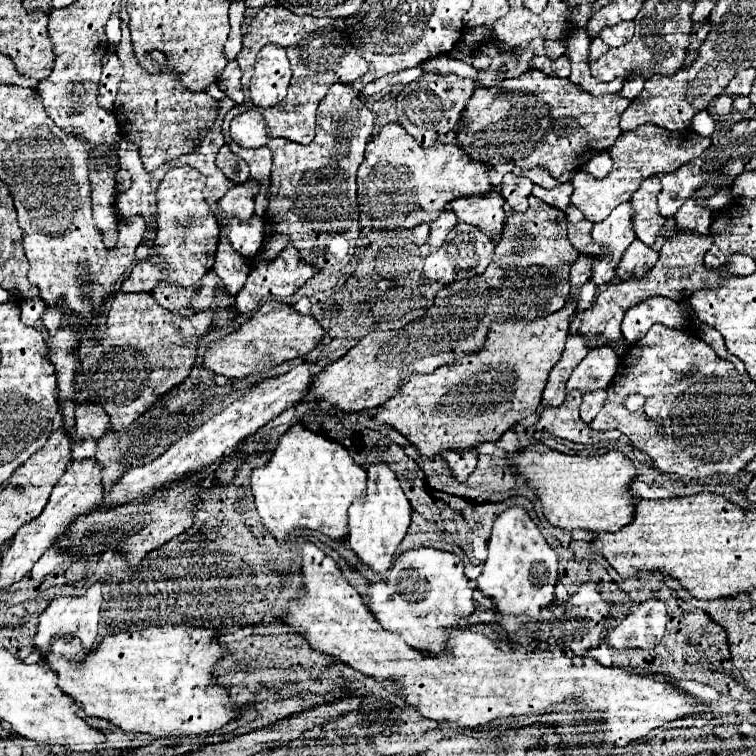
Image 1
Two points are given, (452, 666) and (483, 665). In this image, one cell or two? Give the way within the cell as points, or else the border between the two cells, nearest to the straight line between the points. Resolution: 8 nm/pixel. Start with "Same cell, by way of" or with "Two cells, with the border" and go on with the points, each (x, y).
Same cell, by way of (467, 668)

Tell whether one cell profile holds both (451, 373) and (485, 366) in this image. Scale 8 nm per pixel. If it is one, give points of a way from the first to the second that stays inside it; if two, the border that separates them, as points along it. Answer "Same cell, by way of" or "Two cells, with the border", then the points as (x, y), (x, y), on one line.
Same cell, by way of (468, 371)

